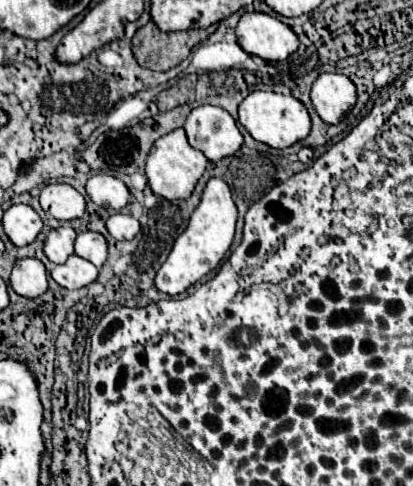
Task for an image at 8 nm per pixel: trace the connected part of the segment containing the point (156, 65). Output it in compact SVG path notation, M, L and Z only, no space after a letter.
M153 21L145 23L131 39L133 55L137 63L151 71L169 71L171 67L179 65L191 49L207 39L217 25L211 25L207 29L189 29L189 31L175 31L175 33L163 33L155 27Z

